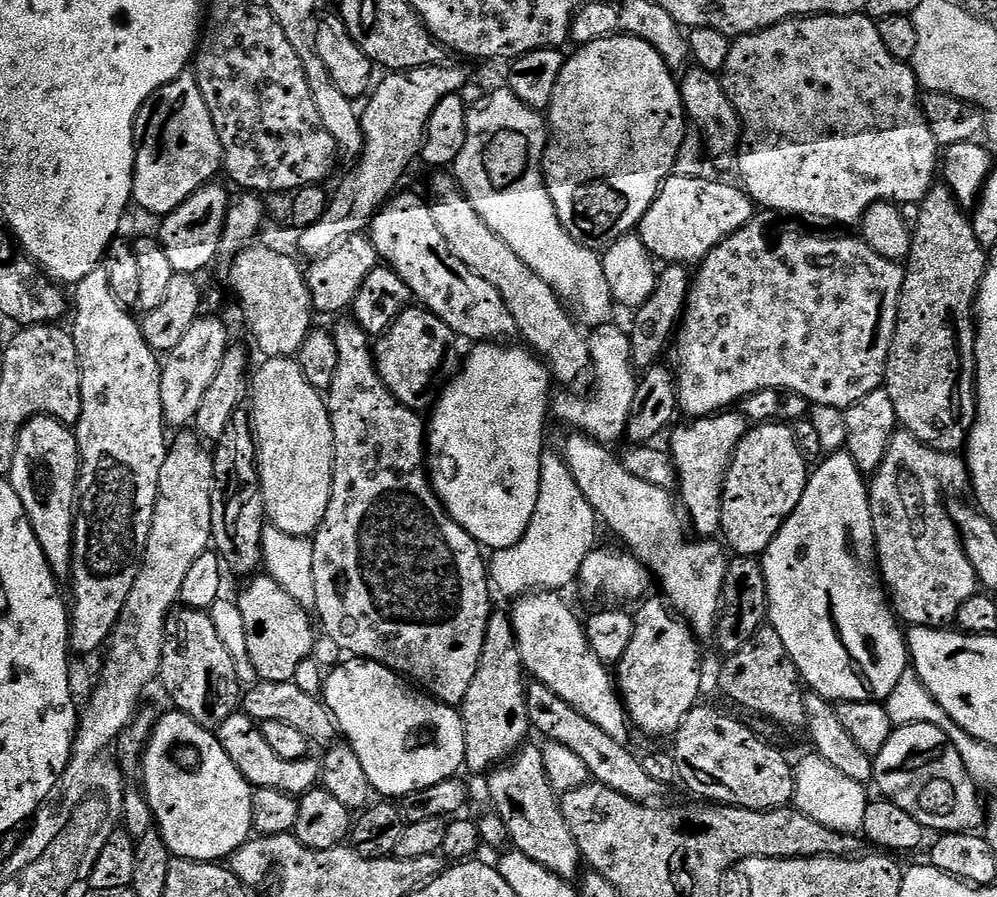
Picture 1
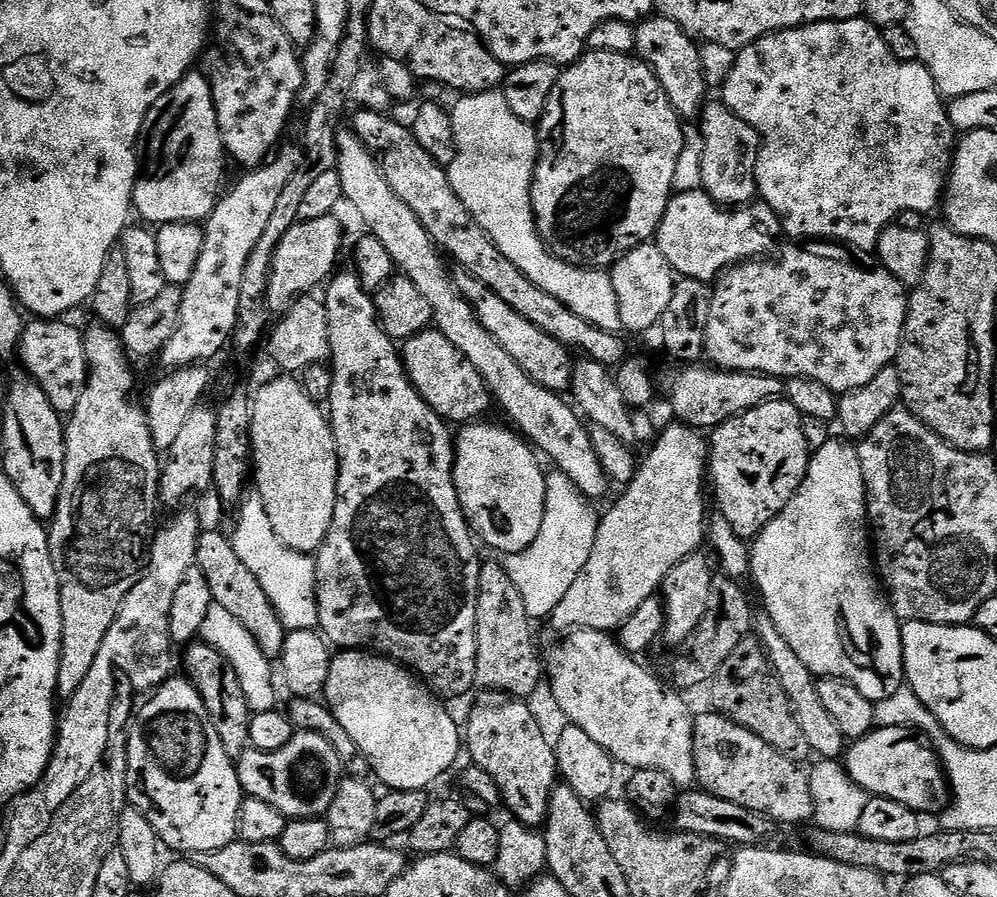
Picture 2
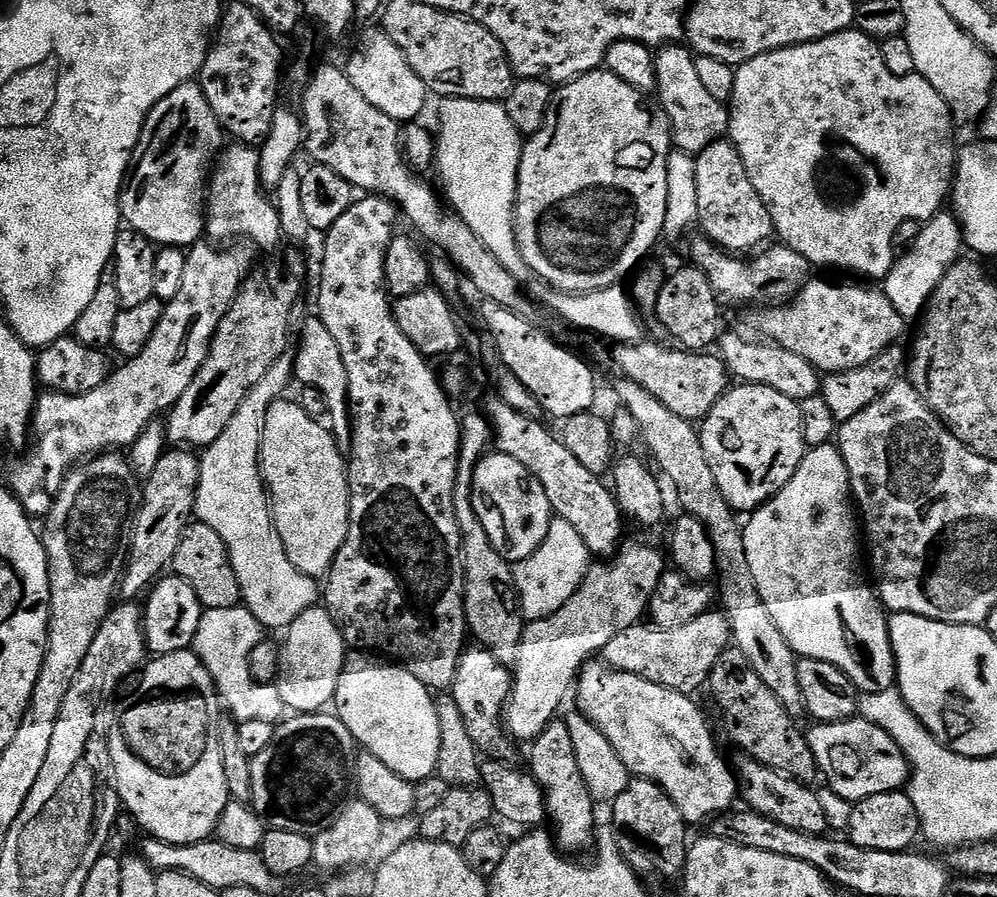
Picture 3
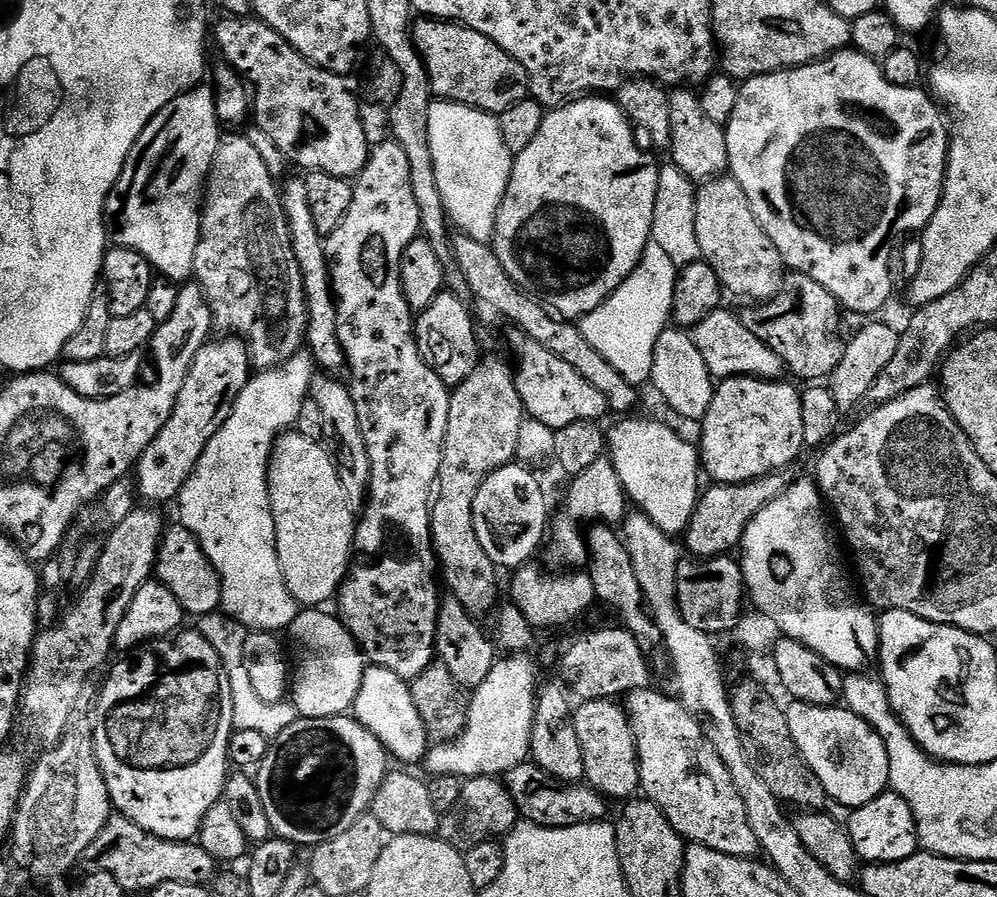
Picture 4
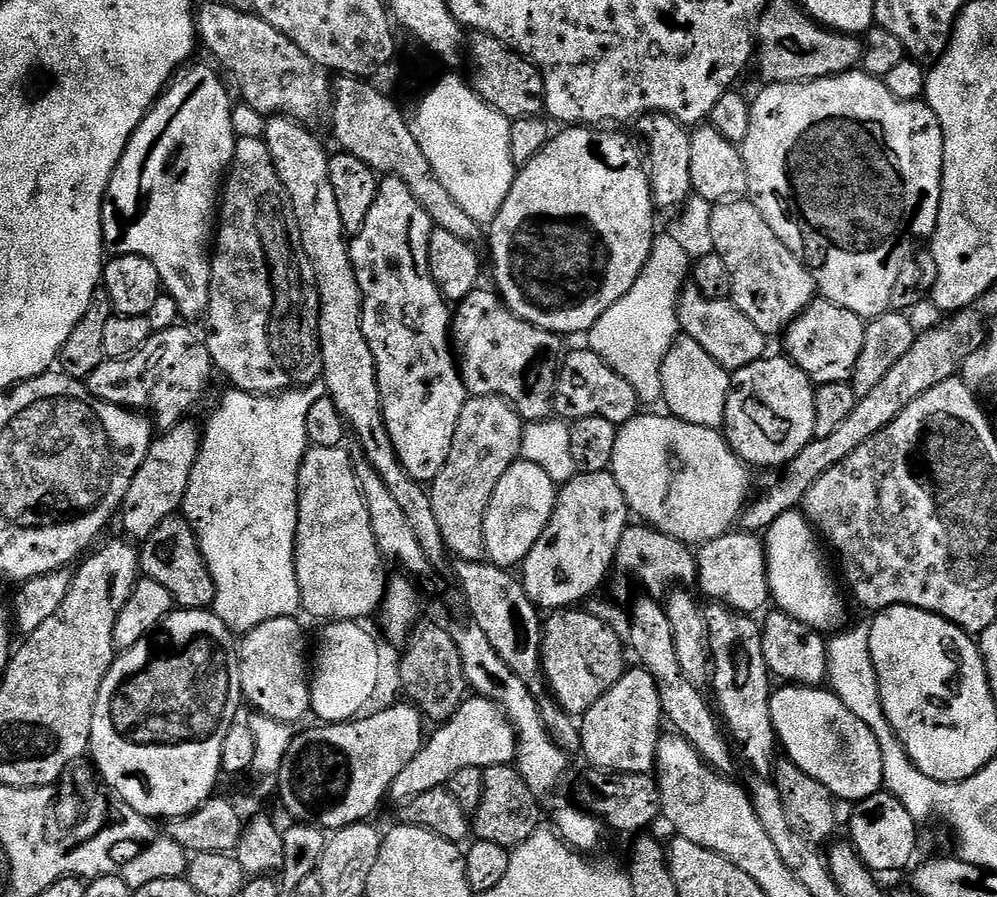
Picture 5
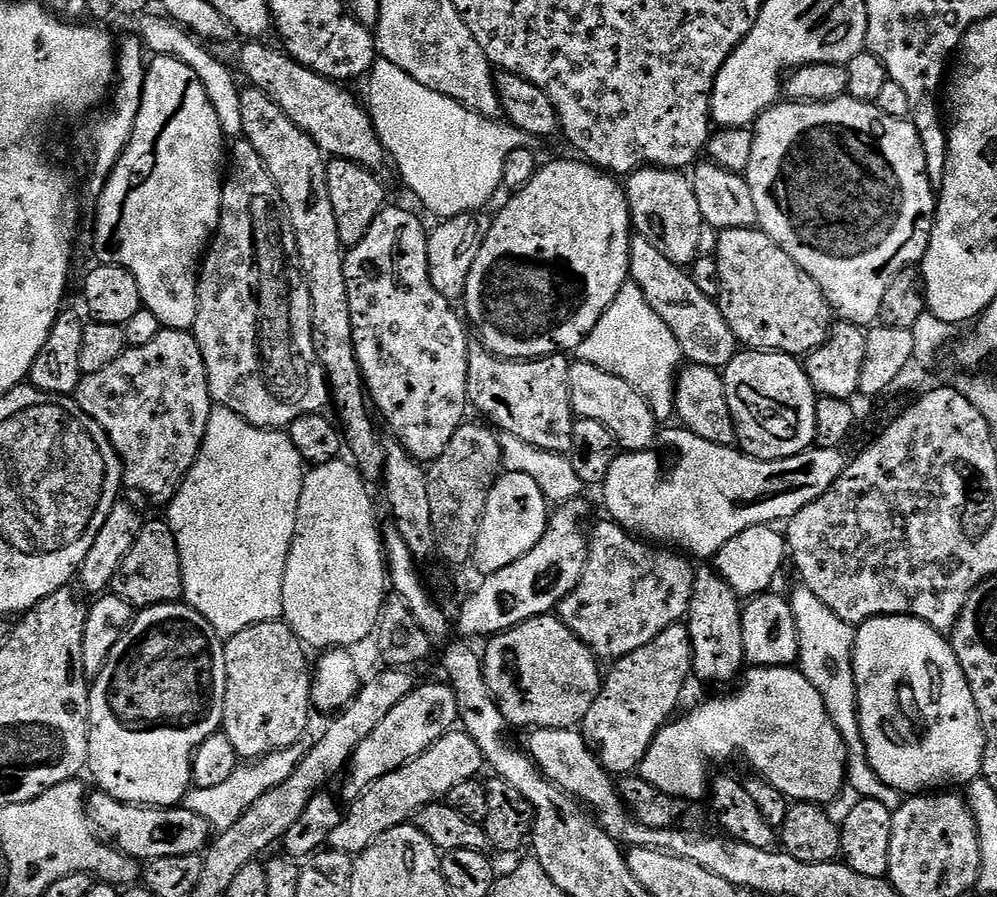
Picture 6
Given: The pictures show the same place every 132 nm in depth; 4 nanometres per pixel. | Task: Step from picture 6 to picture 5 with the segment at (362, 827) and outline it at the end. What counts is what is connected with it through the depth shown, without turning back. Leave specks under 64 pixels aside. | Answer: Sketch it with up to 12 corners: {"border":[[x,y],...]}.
{"border":[[465,699],[394,778],[407,802],[458,770],[511,765],[516,734],[493,701]]}

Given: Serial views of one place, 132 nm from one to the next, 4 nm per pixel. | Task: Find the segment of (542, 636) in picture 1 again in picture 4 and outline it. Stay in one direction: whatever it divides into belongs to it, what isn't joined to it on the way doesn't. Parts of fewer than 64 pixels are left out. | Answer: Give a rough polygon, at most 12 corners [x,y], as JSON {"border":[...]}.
{"border":[[626,697],[643,795],[685,841],[755,857],[758,838],[679,699]]}

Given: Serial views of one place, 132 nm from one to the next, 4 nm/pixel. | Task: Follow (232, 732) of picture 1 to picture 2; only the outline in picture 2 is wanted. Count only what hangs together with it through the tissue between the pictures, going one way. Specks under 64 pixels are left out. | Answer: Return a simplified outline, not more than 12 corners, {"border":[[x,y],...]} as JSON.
{"border":[[322,734],[235,761],[245,796],[288,820],[327,817],[346,772]]}

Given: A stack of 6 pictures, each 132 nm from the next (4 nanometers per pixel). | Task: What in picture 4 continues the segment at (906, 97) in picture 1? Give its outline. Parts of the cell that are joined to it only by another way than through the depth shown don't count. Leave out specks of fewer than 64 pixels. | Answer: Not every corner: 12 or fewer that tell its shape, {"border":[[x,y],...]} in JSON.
{"border":[[841,50],[740,84],[730,174],[791,271],[864,318],[950,124]]}

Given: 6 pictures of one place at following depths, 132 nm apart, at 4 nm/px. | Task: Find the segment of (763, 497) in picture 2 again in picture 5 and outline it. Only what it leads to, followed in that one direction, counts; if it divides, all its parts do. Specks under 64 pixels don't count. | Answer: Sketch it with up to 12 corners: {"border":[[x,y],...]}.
{"border":[[783,355],[731,373],[723,435],[745,465],[814,439],[812,379]]}

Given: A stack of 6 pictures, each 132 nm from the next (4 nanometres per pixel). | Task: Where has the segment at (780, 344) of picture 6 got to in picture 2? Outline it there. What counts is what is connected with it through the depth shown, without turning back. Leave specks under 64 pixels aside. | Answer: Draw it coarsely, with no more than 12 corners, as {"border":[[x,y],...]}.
{"border":[[705,103],[700,188],[733,210],[757,199],[760,136]]}

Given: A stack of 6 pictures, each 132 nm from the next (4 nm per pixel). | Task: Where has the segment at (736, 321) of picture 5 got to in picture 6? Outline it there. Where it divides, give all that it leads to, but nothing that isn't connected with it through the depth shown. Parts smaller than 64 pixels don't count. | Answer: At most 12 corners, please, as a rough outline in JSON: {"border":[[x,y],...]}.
{"border":[[647,240],[631,283],[683,359],[722,370],[738,351],[719,303]]}

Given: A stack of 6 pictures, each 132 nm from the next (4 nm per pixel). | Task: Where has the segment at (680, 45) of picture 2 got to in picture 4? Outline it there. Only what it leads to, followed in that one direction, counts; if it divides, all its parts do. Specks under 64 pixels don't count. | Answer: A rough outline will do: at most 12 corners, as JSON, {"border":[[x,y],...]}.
{"border":[[680,86],[669,95],[671,163],[694,182],[725,175],[724,128]]}

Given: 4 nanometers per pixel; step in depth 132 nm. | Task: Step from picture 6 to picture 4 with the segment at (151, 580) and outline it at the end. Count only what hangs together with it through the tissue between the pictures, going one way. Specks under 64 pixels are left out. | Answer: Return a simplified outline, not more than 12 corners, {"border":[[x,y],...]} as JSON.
{"border":[[169,527],[154,576],[189,617],[221,607],[220,575],[198,538]]}

